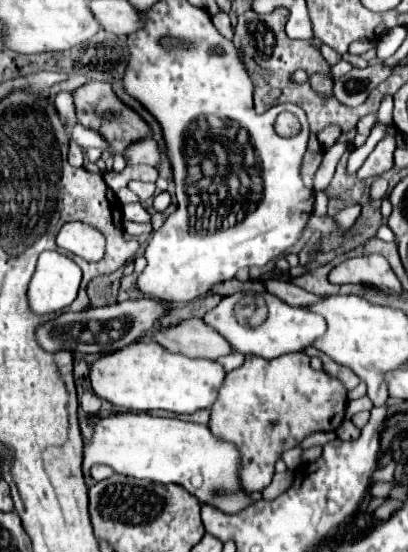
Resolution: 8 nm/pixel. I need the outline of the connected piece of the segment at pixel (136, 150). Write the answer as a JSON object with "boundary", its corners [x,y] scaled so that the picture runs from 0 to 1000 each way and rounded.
{"boundary":[[[355,250],[336,261],[321,261],[306,275],[311,297],[365,297],[385,301],[395,293],[395,272],[375,250]]]}

